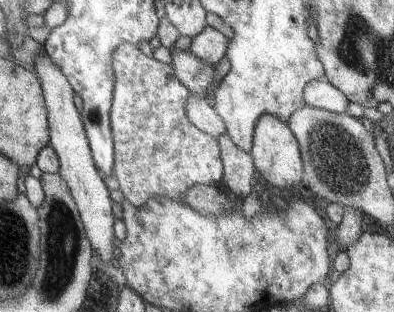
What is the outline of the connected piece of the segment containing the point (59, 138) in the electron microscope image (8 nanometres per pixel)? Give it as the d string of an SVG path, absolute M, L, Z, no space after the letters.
M45 50L39 53L36 58L35 70L41 78L44 98L48 108L48 122L51 130L51 147L60 158L60 168L58 174L65 180L69 186L73 199L77 203L83 227L87 231L87 237L91 241L93 253L97 253L105 263L115 263L113 257L113 211L111 205L114 201L109 201L109 189L101 179L101 173L97 171L93 157L91 157L91 148L87 143L85 135L84 121L81 121L81 114L77 111L73 102L73 88L69 83L68 77L61 71L61 68Z

